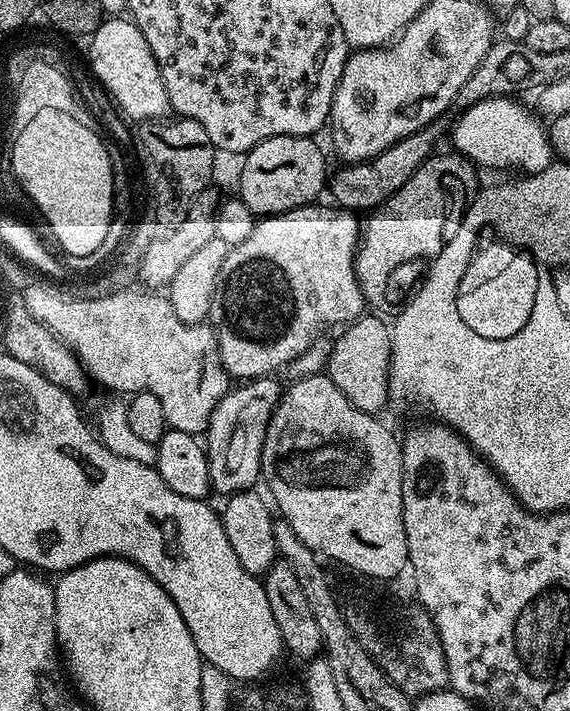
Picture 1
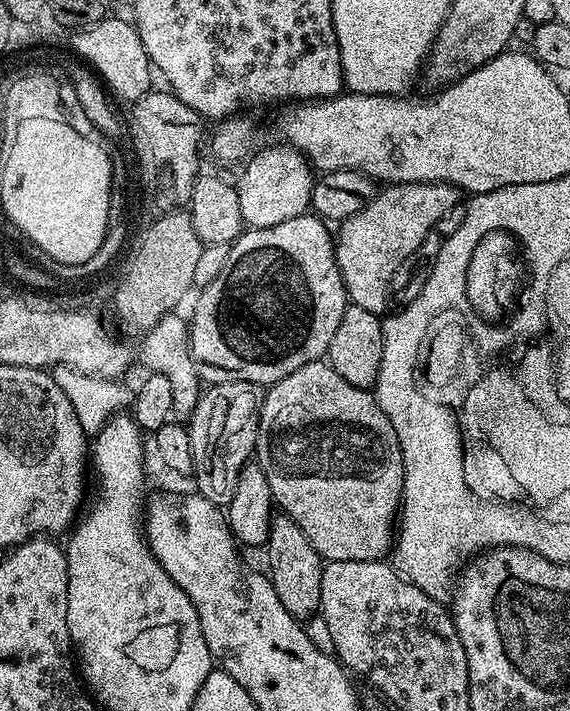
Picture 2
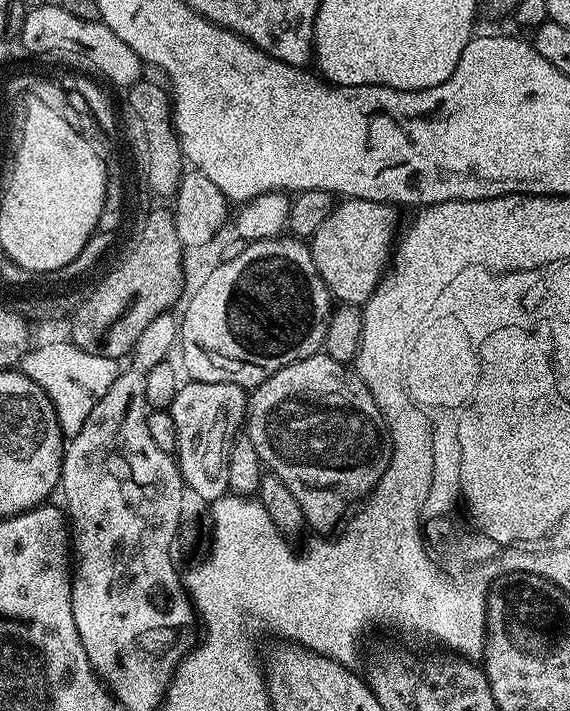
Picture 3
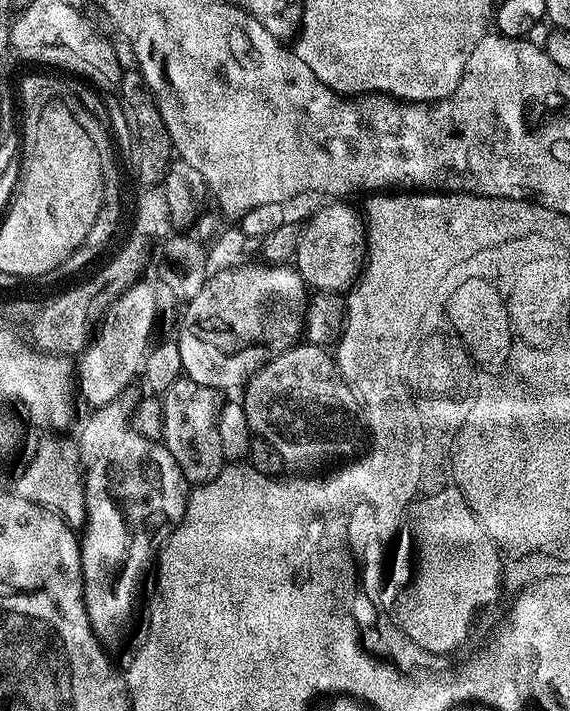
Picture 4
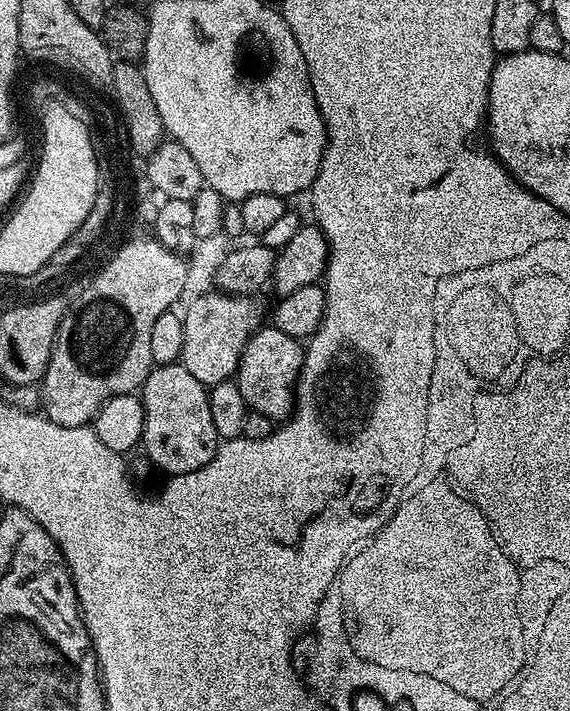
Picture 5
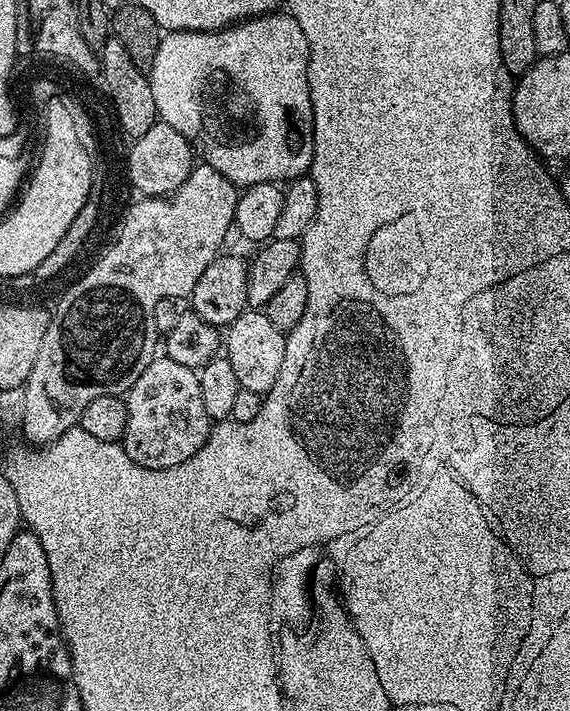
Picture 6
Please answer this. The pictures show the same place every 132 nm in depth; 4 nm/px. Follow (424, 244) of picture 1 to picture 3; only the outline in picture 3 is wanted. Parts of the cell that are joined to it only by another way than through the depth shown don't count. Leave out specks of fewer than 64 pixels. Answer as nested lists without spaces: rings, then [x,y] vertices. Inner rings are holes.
[[[344,198],[333,207],[310,237],[314,266],[329,293],[340,304],[367,304],[383,281],[398,236],[395,211],[397,209],[390,204]]]

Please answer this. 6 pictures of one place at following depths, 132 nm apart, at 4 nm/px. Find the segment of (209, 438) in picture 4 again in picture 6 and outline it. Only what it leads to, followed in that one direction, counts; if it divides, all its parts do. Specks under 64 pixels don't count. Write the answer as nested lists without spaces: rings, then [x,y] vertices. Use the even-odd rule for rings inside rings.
[[[167,354],[157,355],[138,374],[138,382],[126,393],[126,428],[122,441],[126,454],[150,470],[166,470],[194,458],[211,434],[214,424],[202,406],[202,390],[197,369],[174,362]]]

